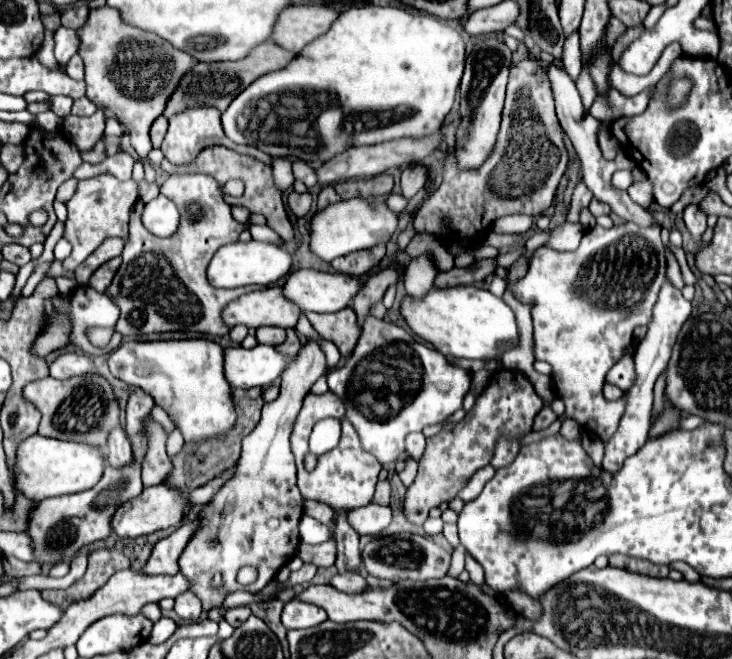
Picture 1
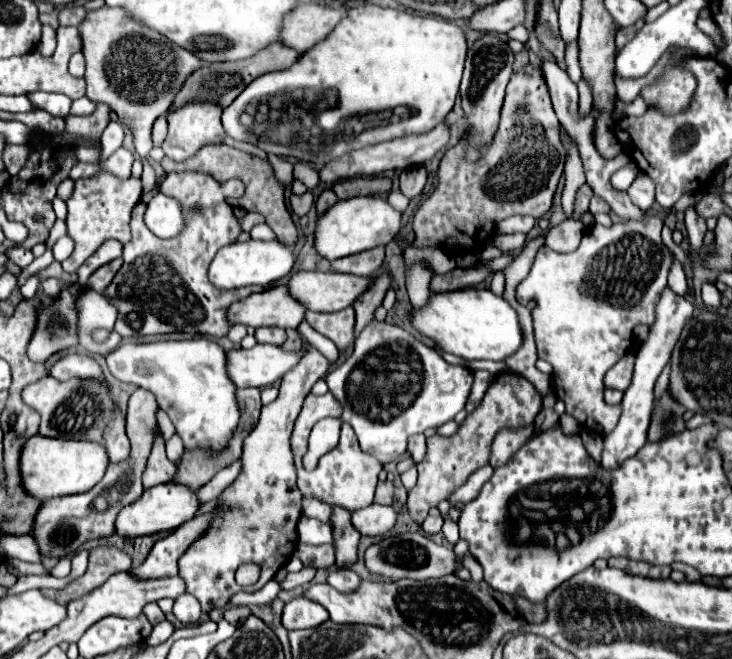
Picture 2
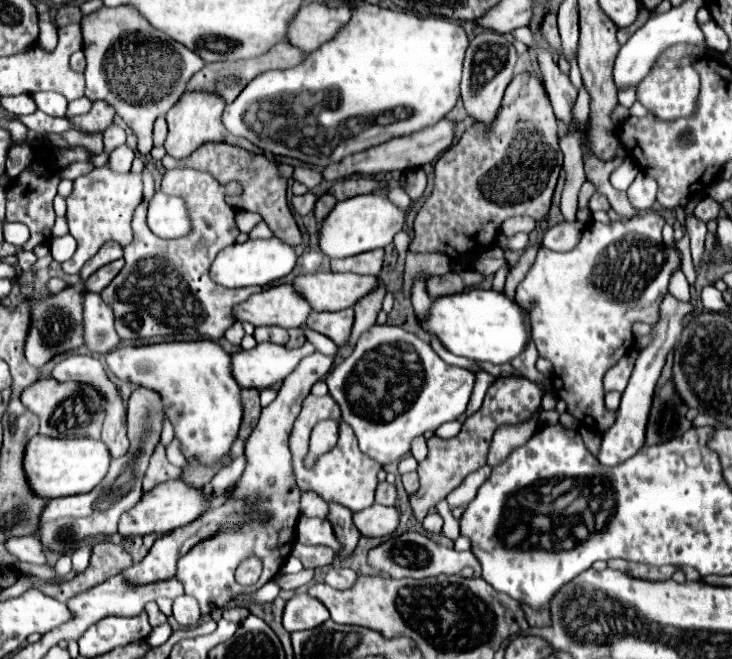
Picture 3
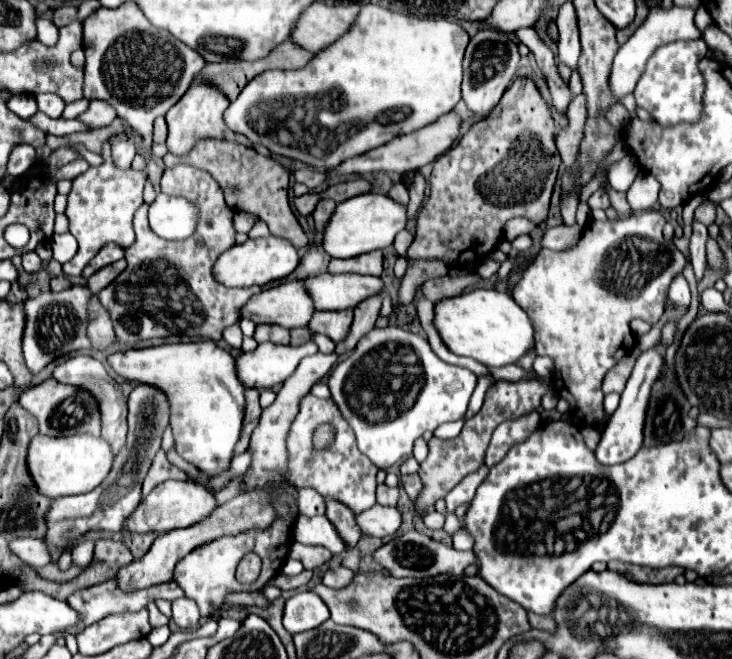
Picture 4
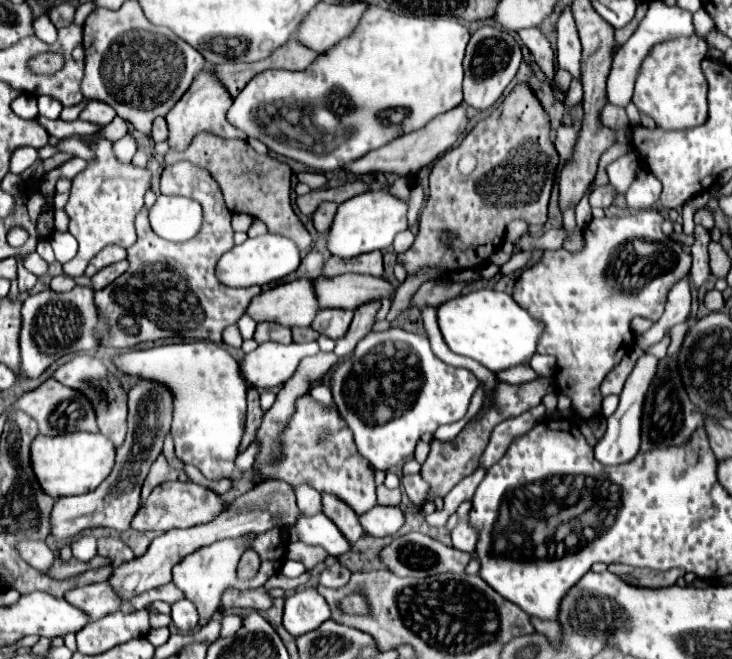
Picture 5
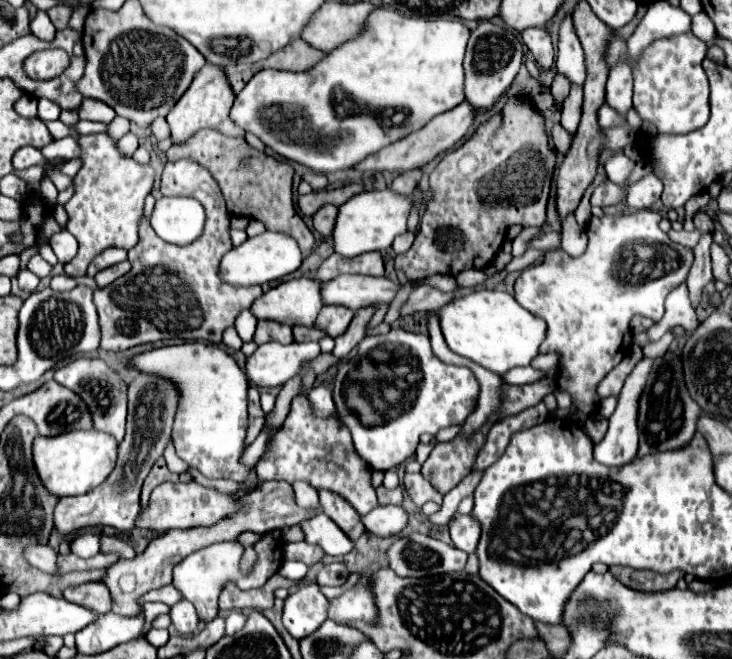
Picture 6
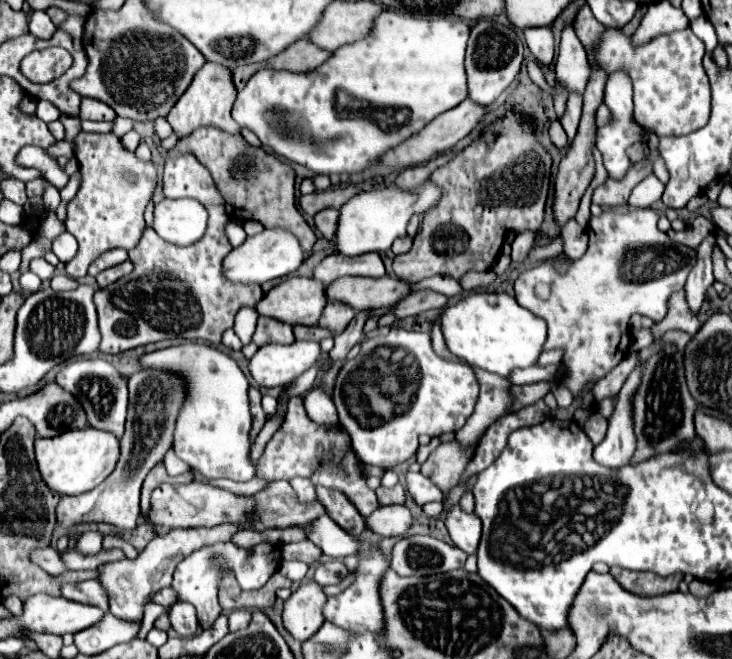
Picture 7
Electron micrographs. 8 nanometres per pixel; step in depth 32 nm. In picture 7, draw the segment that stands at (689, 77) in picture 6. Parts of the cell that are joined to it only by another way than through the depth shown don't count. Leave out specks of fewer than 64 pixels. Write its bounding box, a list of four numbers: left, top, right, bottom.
[594,28,710,138]

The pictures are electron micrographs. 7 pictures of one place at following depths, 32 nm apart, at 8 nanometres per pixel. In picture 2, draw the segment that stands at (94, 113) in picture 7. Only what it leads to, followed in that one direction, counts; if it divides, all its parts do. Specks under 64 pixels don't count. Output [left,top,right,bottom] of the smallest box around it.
[66,104,110,140]

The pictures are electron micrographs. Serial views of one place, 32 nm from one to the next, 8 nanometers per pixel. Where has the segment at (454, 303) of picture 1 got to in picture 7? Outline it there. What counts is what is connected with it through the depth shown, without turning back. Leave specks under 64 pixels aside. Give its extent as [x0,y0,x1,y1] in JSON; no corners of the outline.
[442,292,546,378]

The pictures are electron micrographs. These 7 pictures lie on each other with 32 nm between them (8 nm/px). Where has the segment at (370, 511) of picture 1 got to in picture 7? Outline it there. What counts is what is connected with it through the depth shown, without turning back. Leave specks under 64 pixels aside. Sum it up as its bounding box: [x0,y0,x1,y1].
[366,506,412,536]

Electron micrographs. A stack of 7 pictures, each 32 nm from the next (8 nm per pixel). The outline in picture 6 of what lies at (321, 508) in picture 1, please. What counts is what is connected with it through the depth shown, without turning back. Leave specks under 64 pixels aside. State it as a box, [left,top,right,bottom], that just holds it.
[292,480,318,508]

